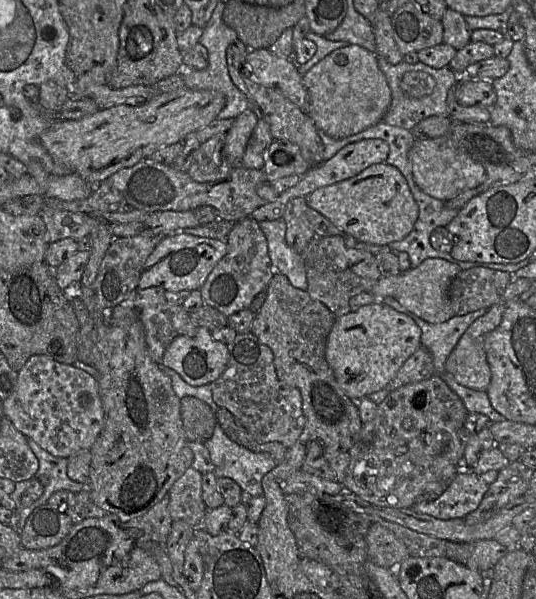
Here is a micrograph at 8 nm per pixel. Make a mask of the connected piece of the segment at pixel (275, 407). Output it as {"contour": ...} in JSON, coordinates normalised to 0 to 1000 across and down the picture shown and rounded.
{"contour":[[[444,558],[424,578],[425,608],[414,624],[388,641],[401,674],[425,684],[479,738],[521,738],[543,748],[569,711],[560,653],[519,633],[507,584],[474,558]]]}

